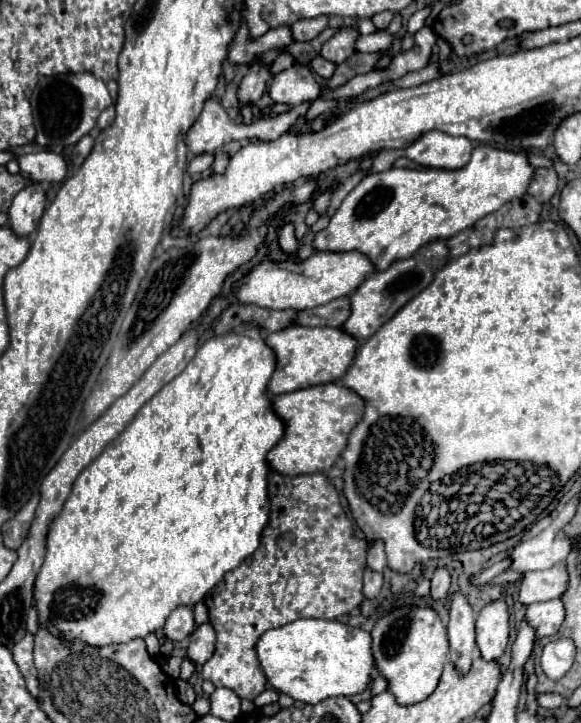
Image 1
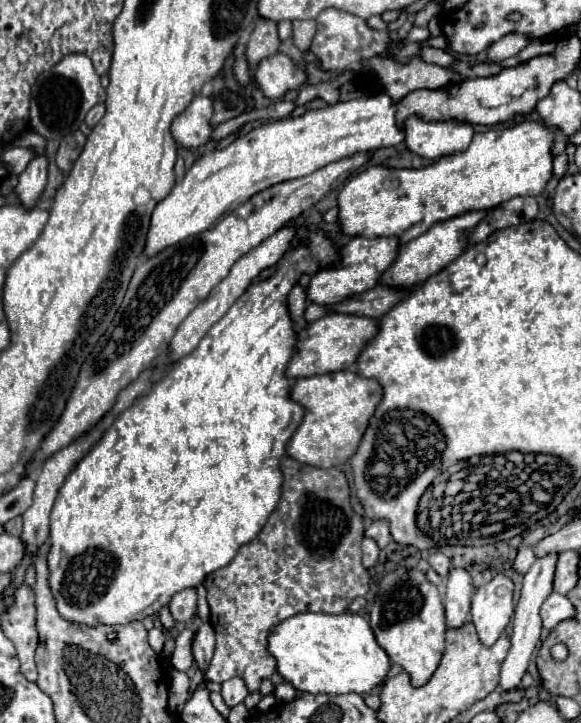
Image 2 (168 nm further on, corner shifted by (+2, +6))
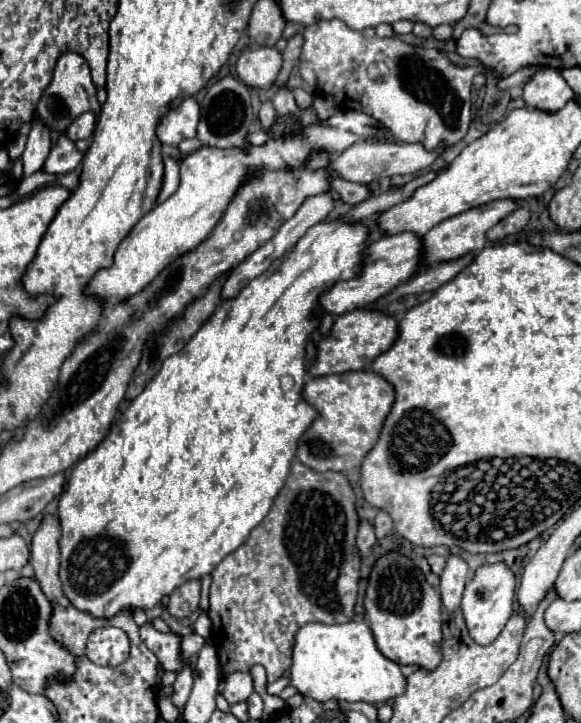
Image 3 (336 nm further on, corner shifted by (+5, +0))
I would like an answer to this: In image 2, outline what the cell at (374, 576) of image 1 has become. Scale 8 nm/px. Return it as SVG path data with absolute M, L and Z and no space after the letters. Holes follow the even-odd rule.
M363 539L361 543L361 549L363 549L363 565L365 569L371 569L375 563L377 563L377 557L379 557L379 547L375 545L373 539Z

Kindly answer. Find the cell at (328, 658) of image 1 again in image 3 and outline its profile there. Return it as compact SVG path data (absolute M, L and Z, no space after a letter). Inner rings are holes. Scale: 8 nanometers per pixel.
M348 621L342 625L308 623L296 633L290 685L294 685L304 697L316 701L336 699L374 705L402 695L406 691L406 677L398 663L386 659L378 651L372 631L364 621Z

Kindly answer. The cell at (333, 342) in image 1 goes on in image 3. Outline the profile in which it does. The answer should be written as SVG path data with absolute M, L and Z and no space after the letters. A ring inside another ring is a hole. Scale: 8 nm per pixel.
M356 309L350 311L334 321L332 333L324 337L318 345L318 359L310 365L308 373L312 377L318 375L330 375L330 373L346 373L346 371L360 371L370 369L368 365L384 351L392 347L392 343L398 337L398 321L392 315L386 315L382 311L370 311L370 309Z

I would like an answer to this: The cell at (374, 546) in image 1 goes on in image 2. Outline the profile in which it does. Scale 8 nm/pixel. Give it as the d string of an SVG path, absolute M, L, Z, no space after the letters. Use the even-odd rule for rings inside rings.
M373 521L367 529L365 529L365 537L377 541L379 549L385 549L387 543L391 541L391 535L389 535L389 527L385 521Z

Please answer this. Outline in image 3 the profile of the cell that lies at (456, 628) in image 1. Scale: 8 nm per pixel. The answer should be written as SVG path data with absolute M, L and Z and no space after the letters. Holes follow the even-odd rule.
M460 555L448 557L446 567L440 575L440 595L442 595L442 603L448 613L452 613L460 607L460 599L464 593L468 573L470 573L470 569Z

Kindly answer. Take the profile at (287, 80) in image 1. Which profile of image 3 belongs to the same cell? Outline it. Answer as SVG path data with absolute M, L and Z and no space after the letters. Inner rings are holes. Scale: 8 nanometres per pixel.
M248 45L242 49L236 61L238 77L252 87L270 87L274 85L282 67L282 55L274 47Z

